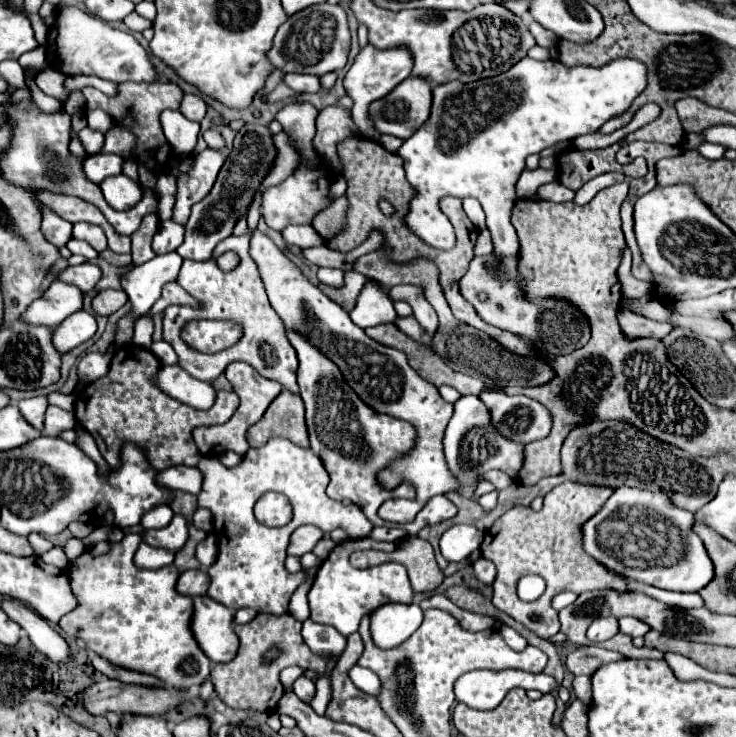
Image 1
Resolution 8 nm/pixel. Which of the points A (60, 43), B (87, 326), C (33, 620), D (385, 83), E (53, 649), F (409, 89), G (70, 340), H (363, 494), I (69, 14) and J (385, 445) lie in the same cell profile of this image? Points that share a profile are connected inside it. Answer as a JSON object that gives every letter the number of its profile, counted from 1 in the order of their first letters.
{"A":1,"B":2,"C":3,"D":4,"E":3,"F":5,"G":2,"H":6,"I":1,"J":6}

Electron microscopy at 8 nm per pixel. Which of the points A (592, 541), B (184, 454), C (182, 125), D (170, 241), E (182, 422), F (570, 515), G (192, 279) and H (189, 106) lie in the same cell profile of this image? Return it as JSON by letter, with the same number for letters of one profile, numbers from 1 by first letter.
{"A":1,"B":2,"C":3,"D":4,"E":2,"F":5,"G":6,"H":7}

